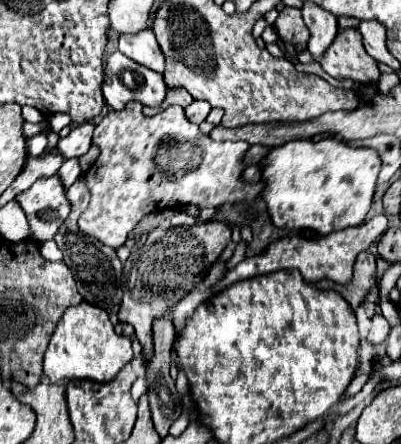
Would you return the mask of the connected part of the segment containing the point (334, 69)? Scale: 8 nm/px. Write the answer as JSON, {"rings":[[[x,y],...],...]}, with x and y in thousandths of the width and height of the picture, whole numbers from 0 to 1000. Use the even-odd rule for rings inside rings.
{"rings":[[[890,65],[845,70],[835,92],[800,128],[800,151],[830,178],[875,178],[885,187],[935,187],[945,178],[940,137],[915,124]]]}

